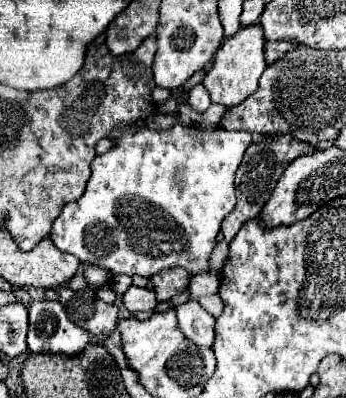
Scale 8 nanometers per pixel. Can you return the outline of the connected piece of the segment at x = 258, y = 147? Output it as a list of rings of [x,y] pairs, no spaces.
[[[271,135],[271,137],[265,137],[261,141],[253,141],[245,155],[243,155],[243,161],[241,161],[241,167],[237,169],[237,175],[235,175],[235,185],[237,185],[237,205],[235,209],[225,217],[223,221],[223,227],[221,227],[221,233],[225,235],[227,241],[231,241],[235,237],[235,233],[241,229],[241,225],[247,221],[247,219],[255,219],[263,205],[267,203],[271,191],[275,189],[281,173],[287,169],[287,165],[301,157],[301,155],[309,155],[309,153],[315,153],[317,147],[315,145],[309,145],[305,141],[299,141],[299,139],[293,139],[291,135]]]

